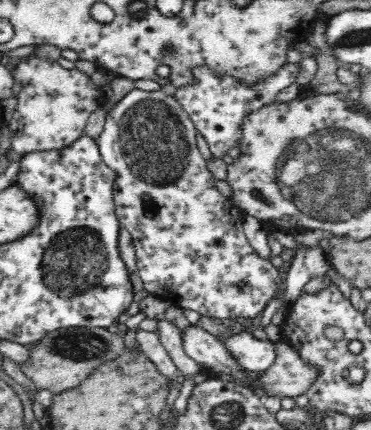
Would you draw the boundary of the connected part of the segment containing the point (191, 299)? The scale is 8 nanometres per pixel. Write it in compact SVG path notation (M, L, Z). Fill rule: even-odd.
M133 88L106 113L103 131L96 139L96 142L102 161L117 174L113 188L116 216L120 221L121 227L130 231L132 235L133 248L135 248L136 252L136 271L141 280L143 280L143 286L149 294L161 297L162 300L177 308L190 309L199 312L201 316L212 319L255 318L265 310L269 301L277 296L281 277L278 269L273 267L269 260L261 259L251 248L243 232L244 213L239 211L239 208L233 204L230 198L225 197L217 190L215 186L216 179L213 178L211 171L207 168L207 162L197 148L197 139L195 138L197 133L198 129L195 127L193 120L183 110L183 106L177 101L177 98L166 95L162 90L147 92ZM143 195L149 195L151 199L145 202L141 199Z

